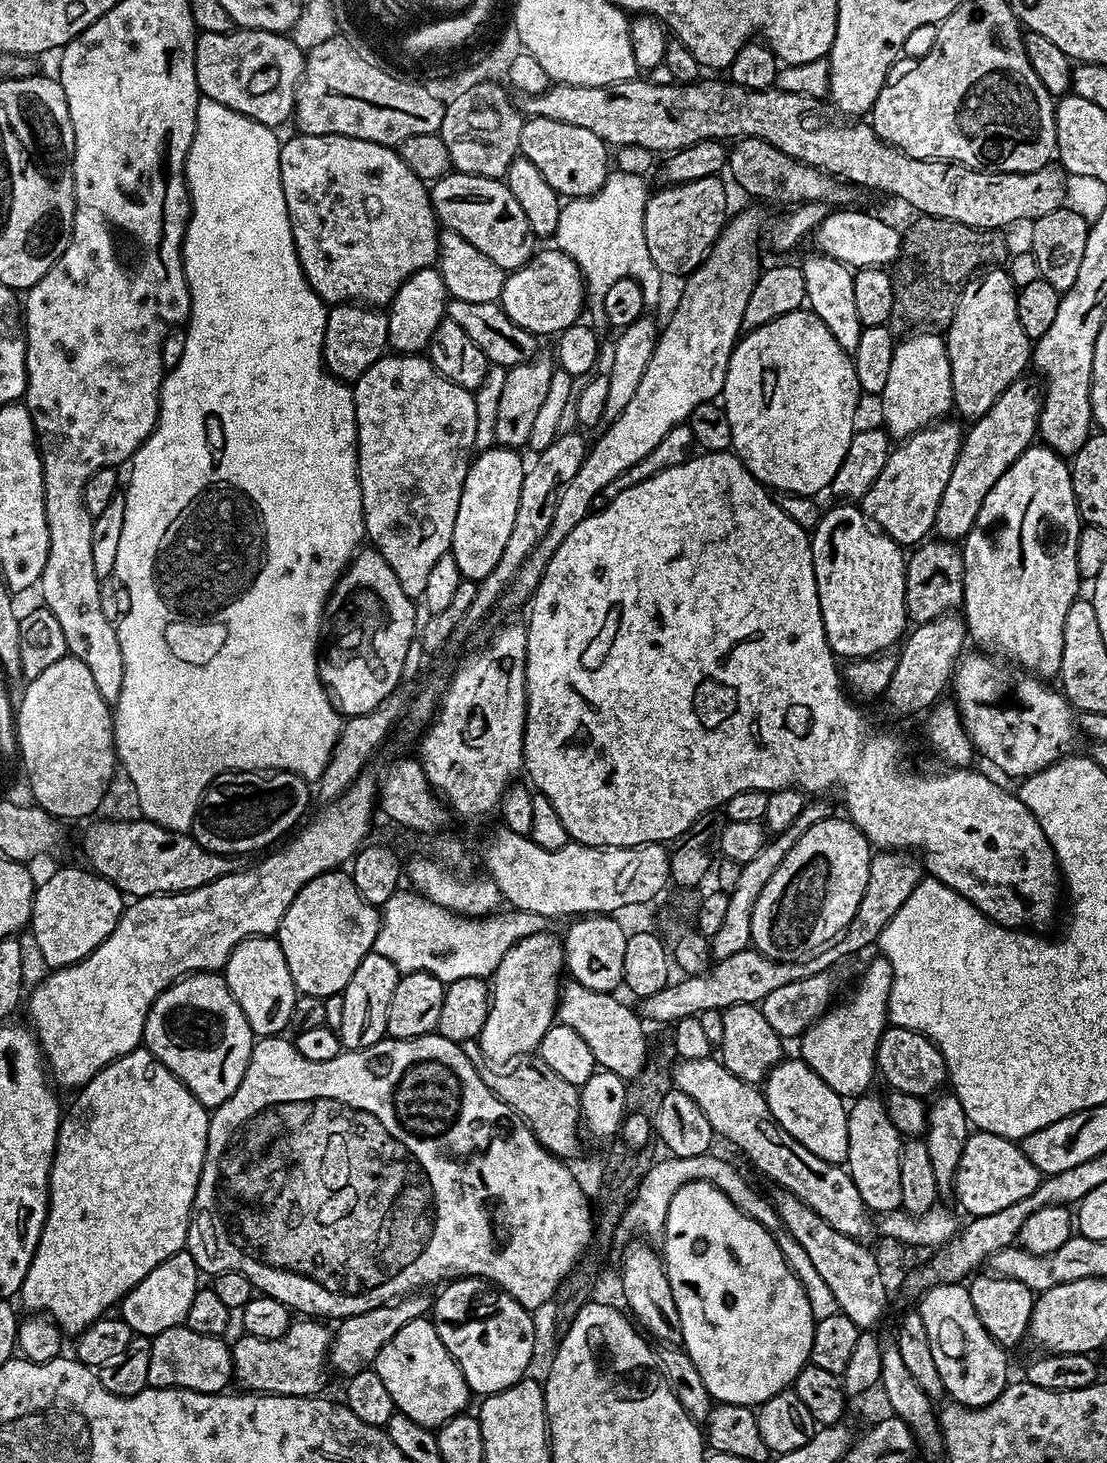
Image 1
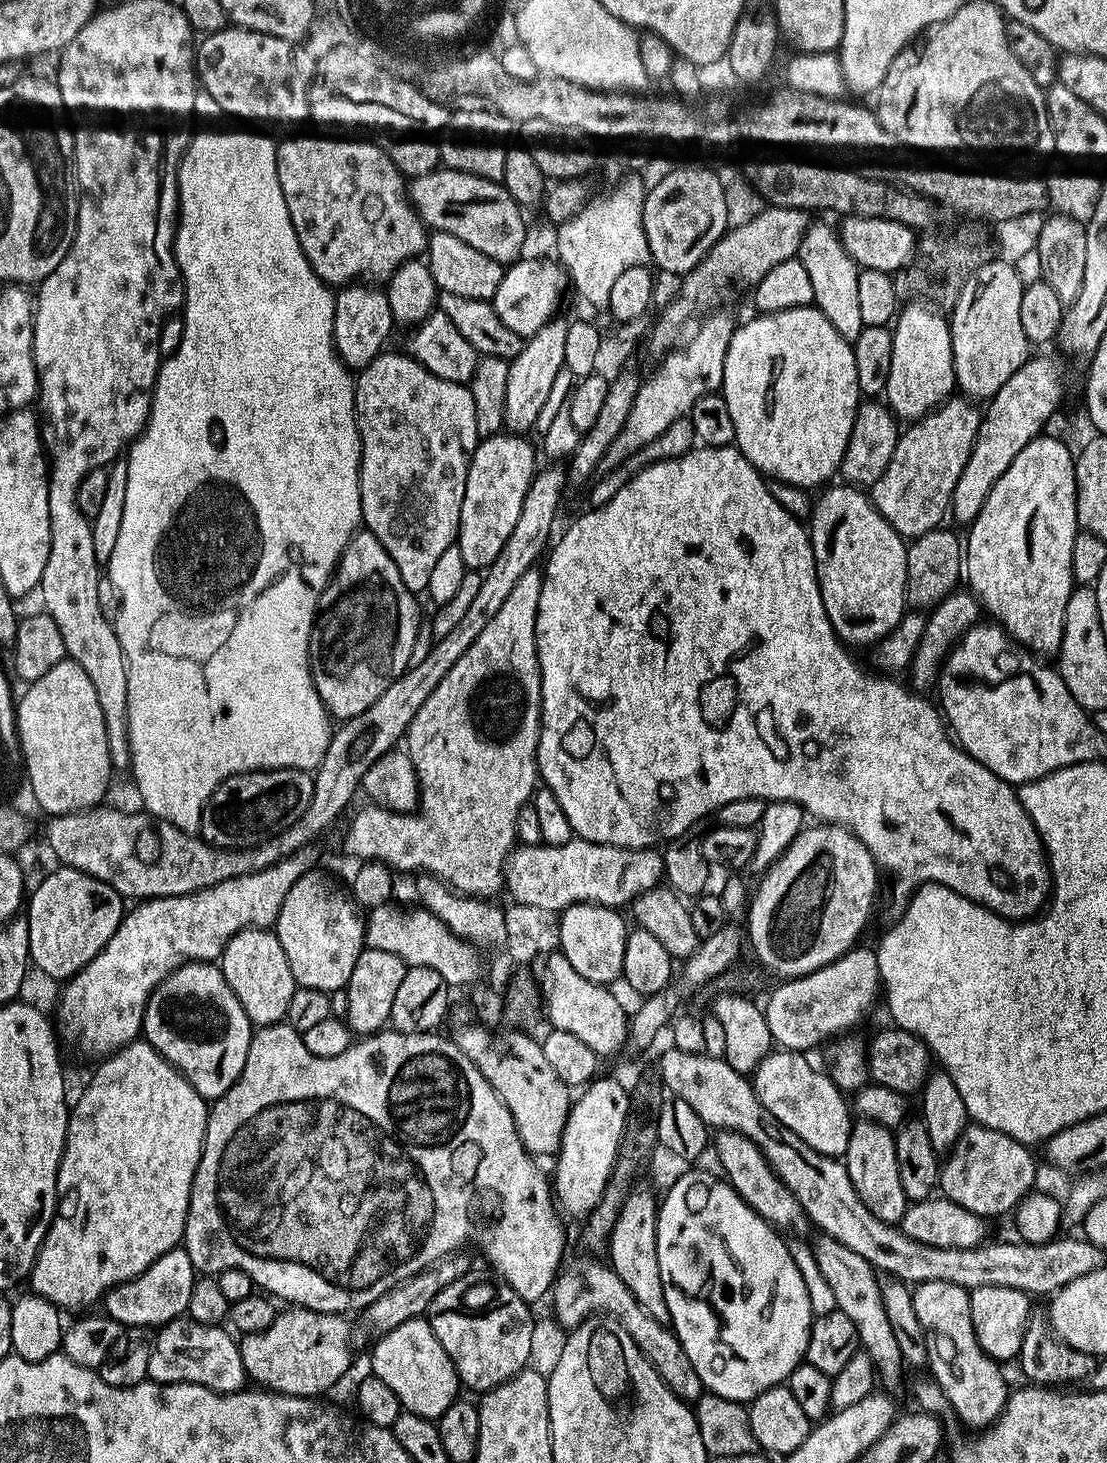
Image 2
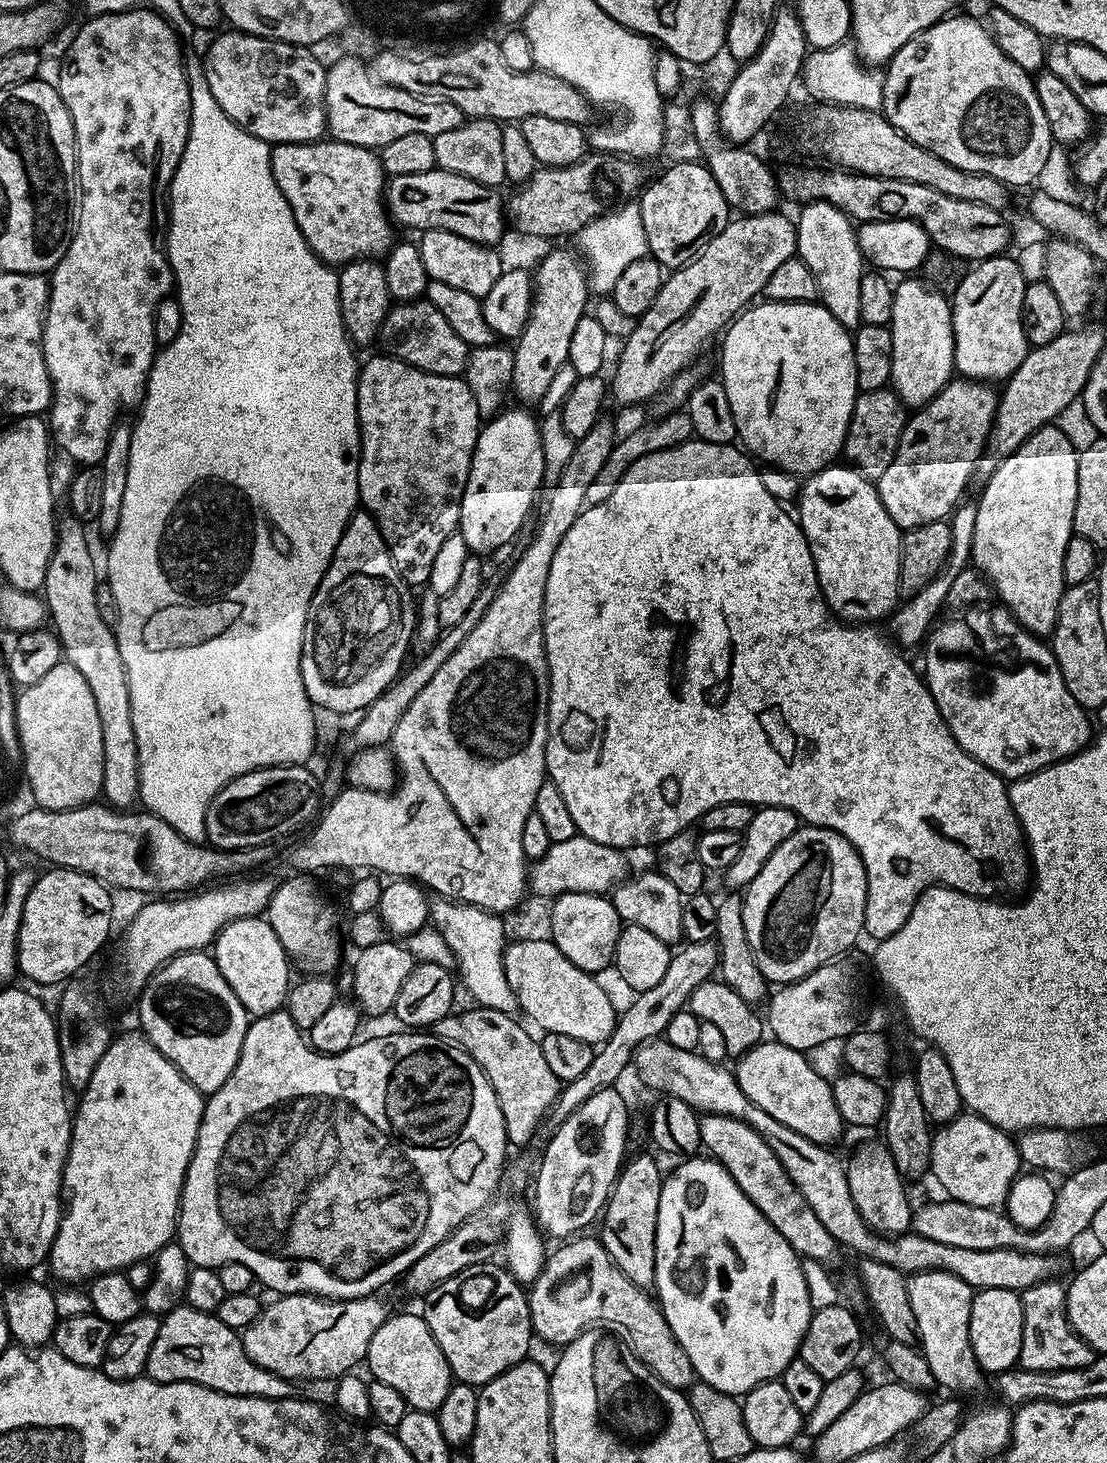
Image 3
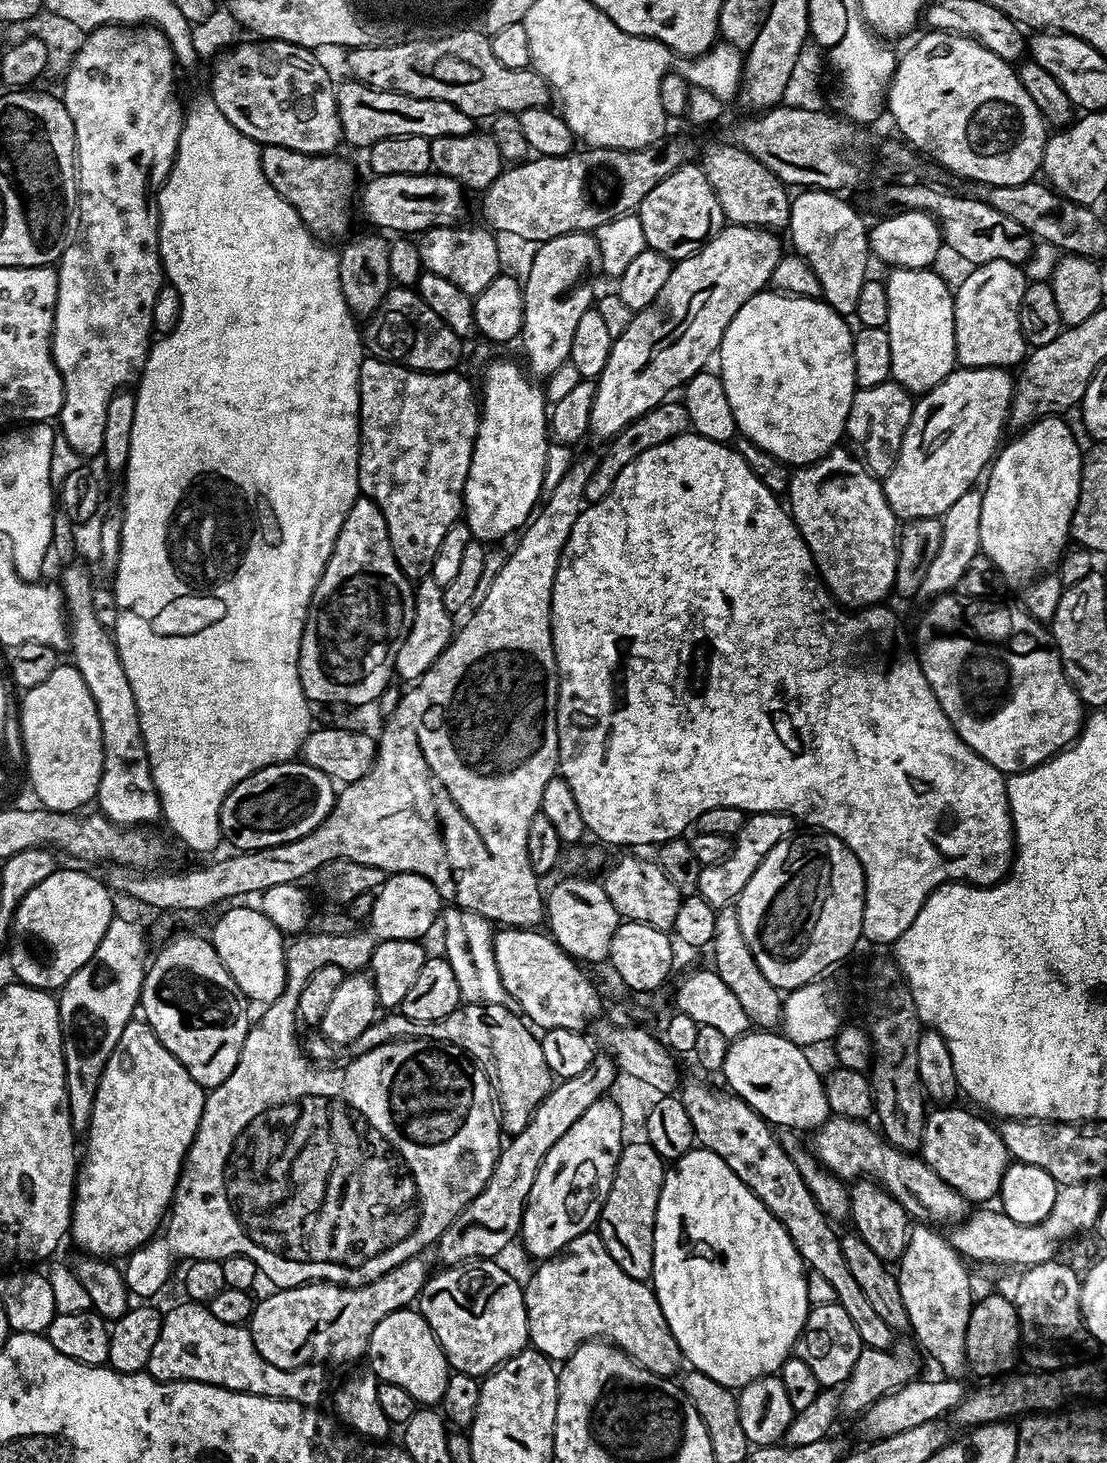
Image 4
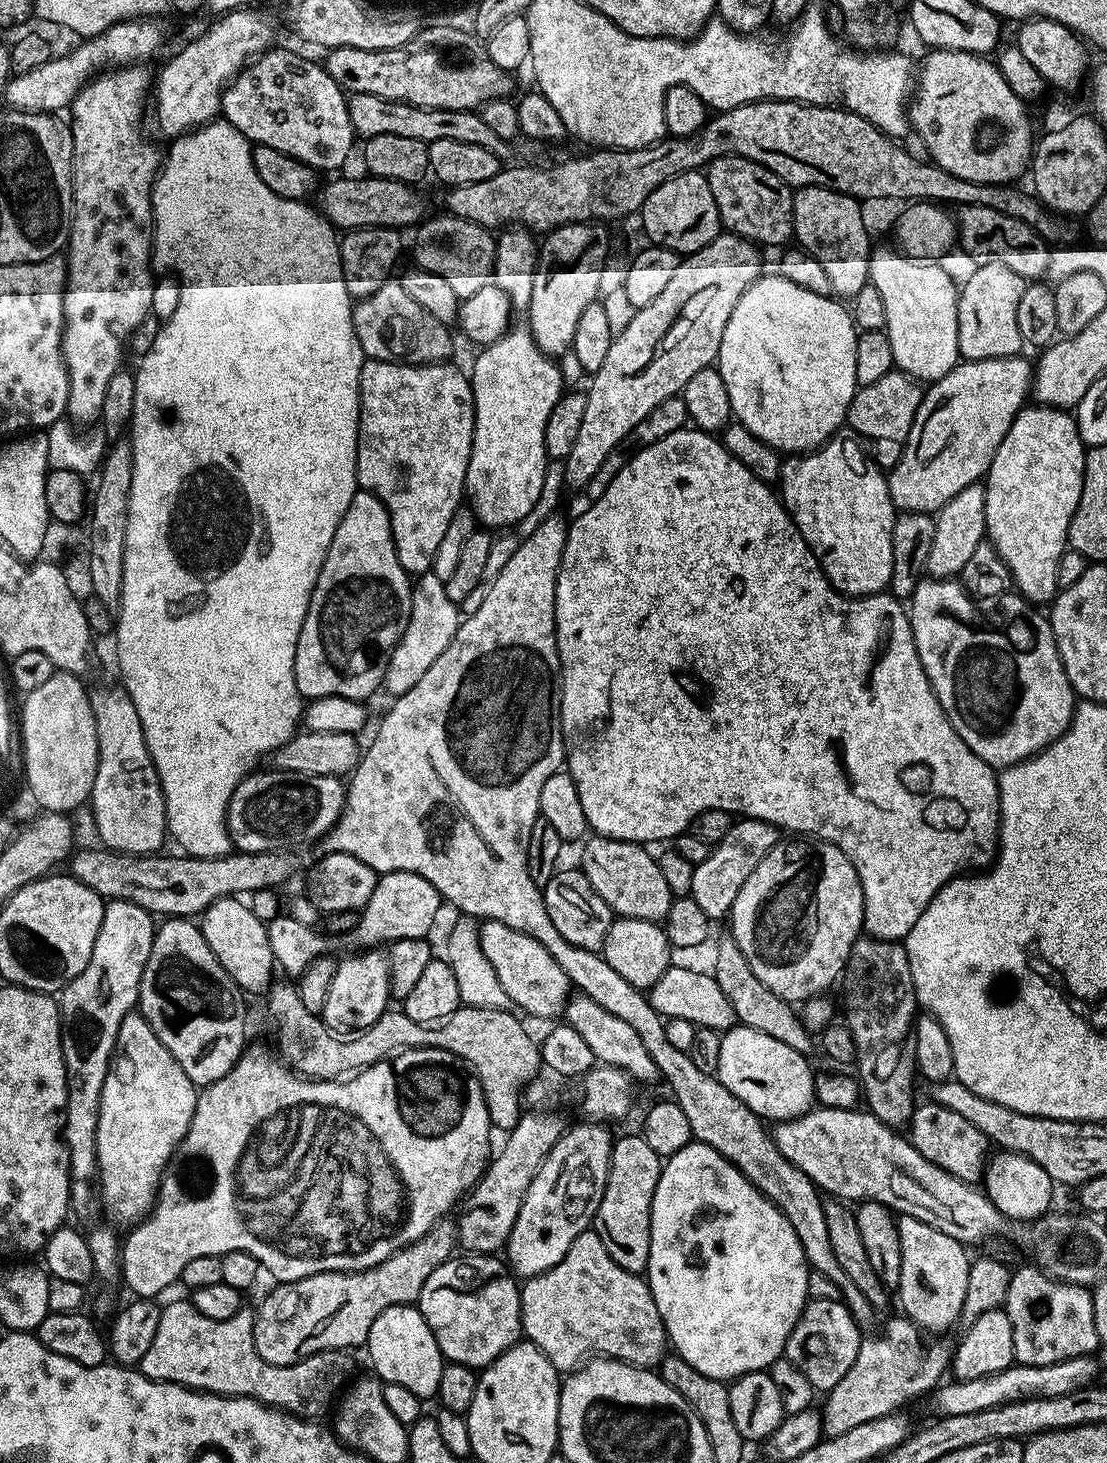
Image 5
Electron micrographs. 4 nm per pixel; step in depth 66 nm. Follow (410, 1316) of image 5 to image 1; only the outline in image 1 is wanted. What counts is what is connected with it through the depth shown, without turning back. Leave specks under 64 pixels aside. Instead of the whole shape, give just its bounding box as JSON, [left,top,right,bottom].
[374,1318,470,1429]

